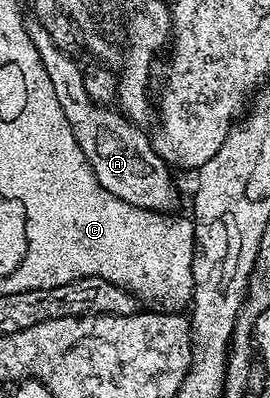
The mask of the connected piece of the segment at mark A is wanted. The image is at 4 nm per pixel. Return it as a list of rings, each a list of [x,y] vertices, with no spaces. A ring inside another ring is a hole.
[[[33,20],[28,23],[27,29],[43,60],[43,68],[47,68],[51,88],[55,88],[55,96],[59,96],[63,116],[67,116],[67,124],[71,124],[75,140],[79,148],[83,148],[83,156],[87,156],[87,164],[91,164],[91,172],[95,172],[95,180],[99,180],[99,184],[107,188],[111,196],[119,196],[119,200],[127,200],[127,204],[144,210],[172,211],[172,206],[177,202],[174,171],[155,152],[152,137],[148,133],[144,134],[141,131],[144,129],[125,117],[120,109],[93,101],[87,92],[85,70],[77,67],[76,60],[68,58],[57,47],[60,46],[58,39],[49,35],[45,25]]]

